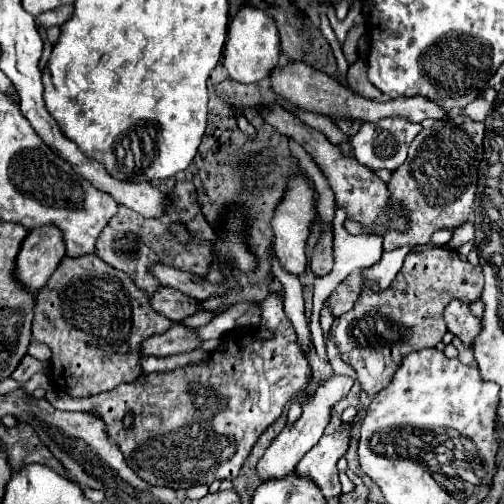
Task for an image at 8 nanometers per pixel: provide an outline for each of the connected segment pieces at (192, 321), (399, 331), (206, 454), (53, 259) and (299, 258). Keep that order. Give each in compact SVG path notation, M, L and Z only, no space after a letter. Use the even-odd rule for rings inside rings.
M200 311L200 313L190 315L190 317L188 317L188 319L184 319L182 323L184 323L186 327L200 327L200 325L210 323L214 317L216 317L216 313L214 313L214 311Z
M430 249L424 253L410 253L388 289L362 291L354 307L334 319L330 339L336 345L342 361L346 361L358 373L362 391L374 397L388 385L388 379L392 379L396 367L400 367L404 355L434 347L442 341L444 333L448 331L444 323L444 307L454 297L472 303L480 299L482 289L482 269L462 261L456 251Z
M270 295L268 299L264 299L260 303L260 323L258 327L254 329L242 329L242 327L236 327L232 331L228 331L220 345L210 351L208 359L204 361L198 361L198 363L190 363L186 367L180 367L180 369L174 369L174 371L160 371L160 373L144 373L140 375L138 379L130 381L130 383L122 383L118 387L114 387L112 391L106 391L106 393L98 393L98 395L92 395L92 397L84 397L84 399L74 399L58 389L52 389L52 391L46 391L46 399L52 403L52 407L56 409L62 409L62 411L96 411L100 413L100 417L104 419L106 427L108 427L108 435L112 437L112 441L120 447L120 451L124 453L124 459L126 463L136 471L138 477L142 477L146 483L150 485L174 485L174 489L186 489L186 487L192 487L192 485L210 485L212 481L224 481L224 479L236 479L238 473L240 473L240 467L242 463L246 461L246 457L250 455L254 443L258 441L258 437L282 415L284 407L292 401L292 399L298 399L298 397L306 397L306 389L308 389L308 383L310 383L310 367L308 367L308 361L306 357L302 355L302 351L298 349L296 345L296 333L294 333L294 327L290 323L290 319L286 317L284 313L284 307L282 307L282 301L278 295ZM258 329L270 329L272 331L272 337L270 339L258 339L256 337L256 331Z
M54 225L38 227L28 233L14 263L14 277L28 293L40 291L66 255L60 229Z
M298 177L298 179L292 179L290 181L290 187L288 187L288 193L284 197L284 201L280 203L280 207L276 209L276 215L272 219L272 225L274 225L274 251L276 251L276 257L282 265L284 271L292 273L292 275L304 275L306 271L306 239L310 235L310 225L316 221L316 205L314 205L314 189L312 185Z

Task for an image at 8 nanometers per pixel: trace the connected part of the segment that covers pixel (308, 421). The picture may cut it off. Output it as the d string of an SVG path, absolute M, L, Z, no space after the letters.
M332 375L330 379L326 379L314 393L314 397L310 397L304 407L302 407L302 417L296 425L286 425L282 429L282 433L270 443L270 447L266 449L266 453L262 455L262 459L258 461L256 465L256 475L262 483L270 481L270 479L284 479L288 475L294 473L296 469L296 463L302 459L302 455L306 451L310 451L314 447L314 443L318 443L318 439L322 437L324 433L324 427L328 425L330 421L330 407L334 403L338 403L340 399L344 399L348 395L348 391L352 389L354 381L346 375Z

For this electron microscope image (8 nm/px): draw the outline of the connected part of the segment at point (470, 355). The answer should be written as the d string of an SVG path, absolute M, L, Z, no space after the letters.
M454 337L452 339L452 343L456 345L456 349L458 349L458 359L464 363L464 365L470 365L470 367L478 367L478 361L476 361L476 357L474 357L474 349L472 347L466 347L458 337Z

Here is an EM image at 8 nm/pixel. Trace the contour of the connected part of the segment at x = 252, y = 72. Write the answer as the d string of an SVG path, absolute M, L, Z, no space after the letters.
M246 3L244 7L240 7L240 11L234 15L230 23L222 65L226 67L230 79L238 83L258 83L272 71L274 65L278 65L278 53L280 53L278 45L280 45L278 31L270 13Z

